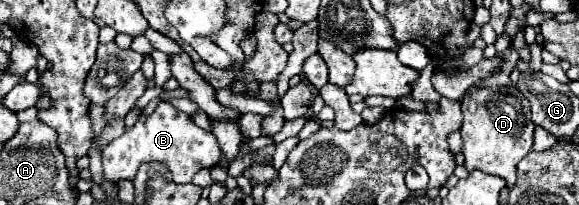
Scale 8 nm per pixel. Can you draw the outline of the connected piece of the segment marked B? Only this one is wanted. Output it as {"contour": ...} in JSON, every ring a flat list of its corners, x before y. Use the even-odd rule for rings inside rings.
{"contour":[[169,102,160,103,151,115,141,115,137,123,121,137,111,141,103,149,103,179,119,183,123,179,133,181,137,169,143,163,163,163,173,173,175,183,191,183,199,169,217,167,221,159,221,147,217,137,203,131,186,113,179,111]]}

